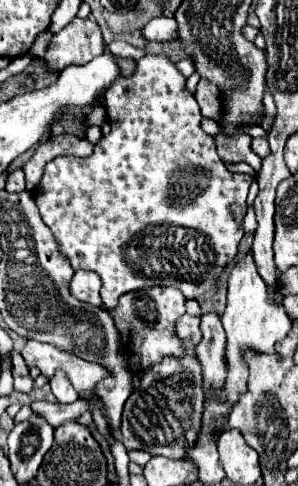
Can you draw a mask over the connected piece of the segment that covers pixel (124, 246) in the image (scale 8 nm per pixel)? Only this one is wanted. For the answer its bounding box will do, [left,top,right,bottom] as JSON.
[33,55,251,309]

